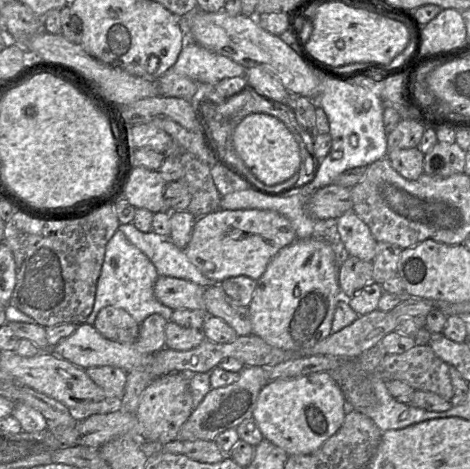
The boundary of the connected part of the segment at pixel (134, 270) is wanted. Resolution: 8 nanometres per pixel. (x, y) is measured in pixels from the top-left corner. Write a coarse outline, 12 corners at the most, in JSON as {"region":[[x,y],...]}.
{"region":[[118,229],[106,245],[93,325],[106,306],[140,325],[174,311],[153,293],[149,258]]}

